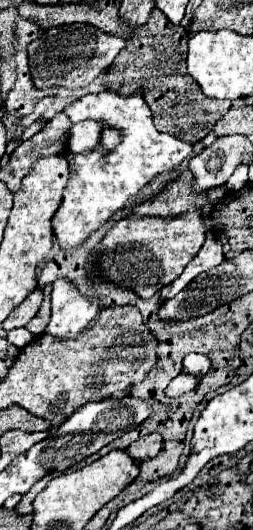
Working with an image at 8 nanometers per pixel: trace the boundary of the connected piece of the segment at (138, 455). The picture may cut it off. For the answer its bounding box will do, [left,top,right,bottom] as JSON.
[126,433,162,461]

